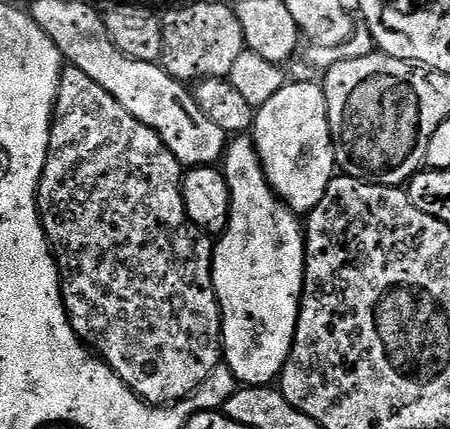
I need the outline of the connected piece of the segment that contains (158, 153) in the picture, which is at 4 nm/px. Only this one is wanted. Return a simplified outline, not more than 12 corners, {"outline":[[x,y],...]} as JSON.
{"outline":[[66,65],[37,213],[142,402],[219,362],[182,163]]}

